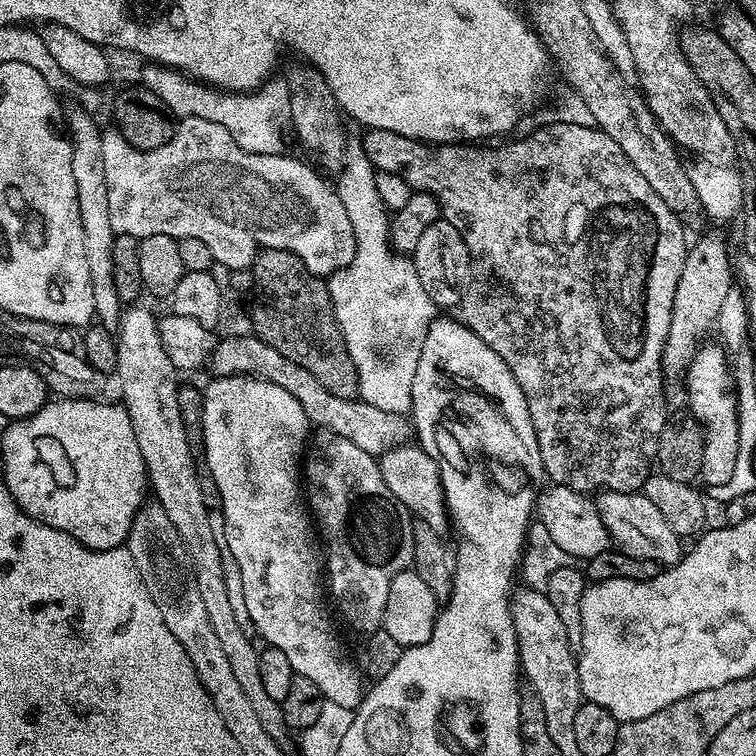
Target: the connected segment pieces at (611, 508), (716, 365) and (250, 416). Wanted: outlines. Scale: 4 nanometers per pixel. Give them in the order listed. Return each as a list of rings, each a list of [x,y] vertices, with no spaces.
[[[601,491],[594,500],[595,508],[602,520],[602,526],[610,534],[613,545],[627,556],[649,560],[661,566],[671,566],[682,555],[682,537],[670,530],[670,522],[662,518],[658,506],[646,498],[643,491],[638,492],[609,492]]]
[[[701,347],[690,362],[682,384],[688,387],[687,411],[702,422],[704,449],[699,479],[707,486],[722,486],[734,471],[738,455],[738,422],[736,421],[736,397],[733,395],[734,380],[730,375],[730,364],[724,361],[723,351],[717,347]]]
[[[217,376],[209,379],[208,385],[203,385],[204,393],[204,413],[202,414],[202,426],[204,427],[204,451],[203,463],[210,470],[214,482],[218,486],[220,495],[219,511],[224,514],[226,522],[226,542],[228,543],[227,555],[231,563],[238,566],[238,571],[242,574],[242,591],[246,597],[246,610],[244,616],[247,623],[256,627],[255,635],[264,639],[263,643],[269,648],[282,650],[286,654],[286,659],[298,676],[310,678],[314,686],[324,695],[325,700],[334,702],[334,706],[346,706],[353,710],[359,708],[361,700],[364,699],[365,689],[360,688],[360,672],[352,665],[352,660],[348,656],[340,656],[340,640],[336,637],[336,632],[332,629],[332,620],[328,617],[328,612],[324,609],[324,600],[320,597],[322,592],[322,556],[316,553],[318,536],[314,531],[313,521],[310,519],[309,509],[306,507],[306,496],[302,491],[302,457],[306,452],[306,445],[310,440],[310,425],[298,398],[294,394],[289,394],[287,390],[282,390],[282,386],[274,386],[274,382],[259,380],[256,376]]]

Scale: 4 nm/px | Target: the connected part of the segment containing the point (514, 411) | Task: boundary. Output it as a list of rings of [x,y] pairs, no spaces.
[[[437,318],[428,327],[426,342],[422,342],[422,354],[412,376],[412,412],[410,423],[419,447],[429,458],[440,465],[440,481],[444,487],[444,503],[448,505],[451,527],[461,536],[456,556],[464,560],[468,556],[468,568],[484,576],[500,564],[504,576],[517,575],[520,557],[524,555],[524,538],[534,516],[538,495],[532,489],[532,476],[544,472],[542,454],[538,450],[538,438],[534,434],[534,422],[530,422],[530,410],[526,410],[526,398],[522,386],[514,382],[514,374],[478,334],[474,334],[459,319]]]

